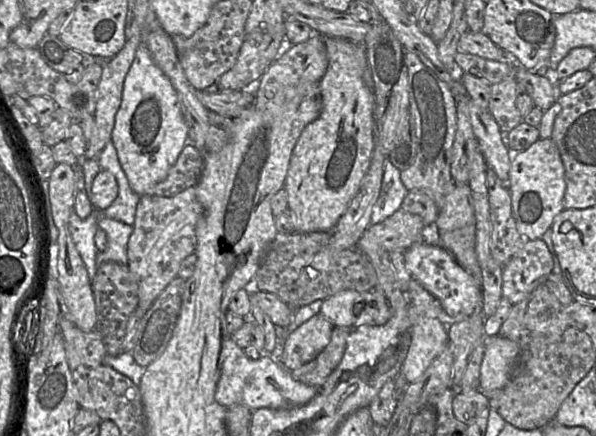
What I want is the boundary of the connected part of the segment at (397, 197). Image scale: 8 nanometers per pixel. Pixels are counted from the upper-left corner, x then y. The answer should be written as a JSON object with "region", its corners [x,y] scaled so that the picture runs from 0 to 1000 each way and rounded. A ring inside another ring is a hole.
{"region":[[[648,365],[638,450],[626,472],[622,516],[634,514],[673,479],[685,443],[673,415],[673,392]]]}

